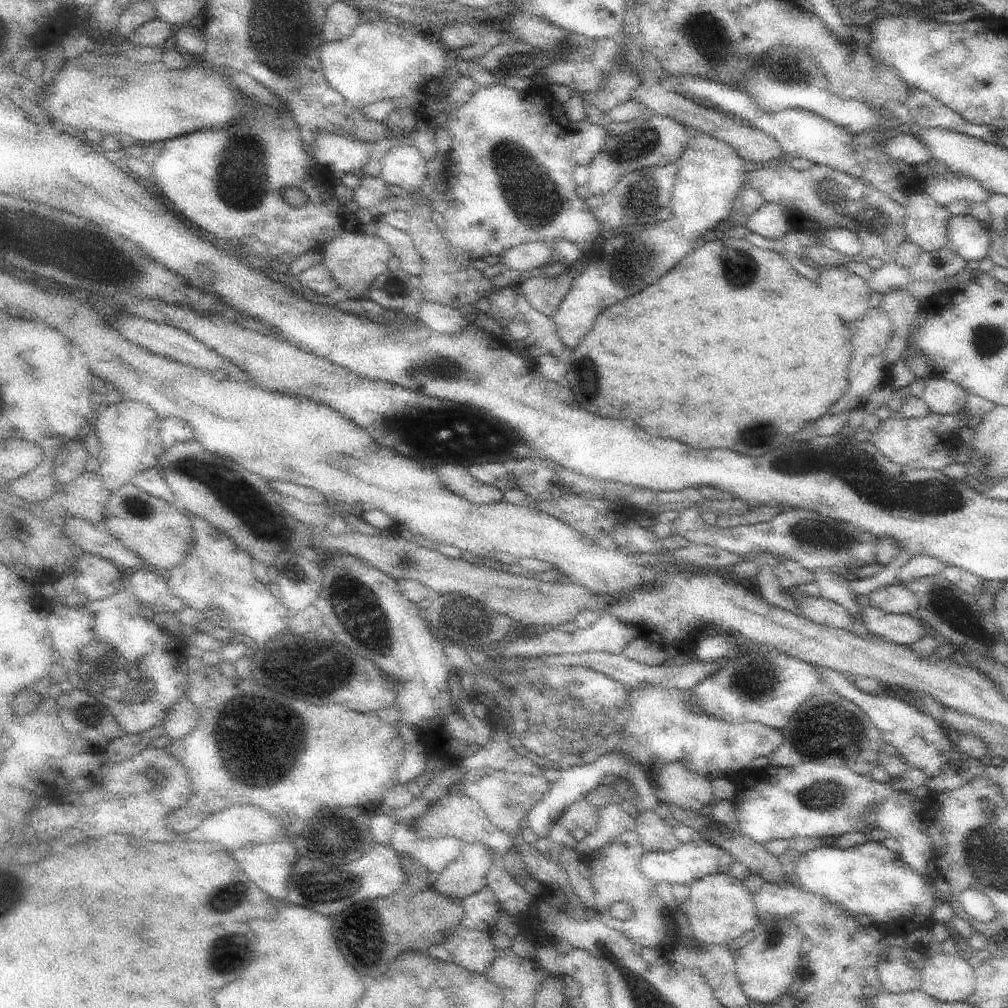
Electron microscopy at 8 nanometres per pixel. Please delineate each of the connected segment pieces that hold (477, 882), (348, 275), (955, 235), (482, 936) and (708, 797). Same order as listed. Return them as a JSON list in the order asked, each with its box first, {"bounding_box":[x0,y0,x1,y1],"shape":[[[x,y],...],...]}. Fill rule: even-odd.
[{"bounding_box":[433,843,492,901],"shape":[[[464,843],[460,852],[452,864],[435,876],[433,888],[444,896],[463,901],[487,886],[492,852],[482,843]]]},{"bounding_box":[323,229,394,297],"shape":[[[372,229],[363,232],[358,230],[344,231],[338,238],[327,244],[323,252],[323,267],[330,273],[338,288],[350,292],[354,290],[356,297],[366,296],[374,286],[375,280],[388,271],[388,261],[394,255],[390,245]]]},{"bounding_box":[949,215,991,261],"shape":[[[951,215],[949,218],[949,244],[967,261],[988,261],[991,249],[991,227],[970,215]]]},{"bounding_box":[444,925,496,975],"shape":[[[460,925],[448,933],[444,946],[452,961],[481,975],[490,968],[496,952],[489,933],[465,929]]]},{"bounding_box":[654,761,715,811],"shape":[[[674,761],[662,768],[654,780],[656,796],[659,802],[698,811],[715,800],[712,781],[688,764]]]}]

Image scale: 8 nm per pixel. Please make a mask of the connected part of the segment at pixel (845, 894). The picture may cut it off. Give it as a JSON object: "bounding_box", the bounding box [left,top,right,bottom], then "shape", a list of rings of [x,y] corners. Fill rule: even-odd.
{"bounding_box":[792,841,946,936],"shape":[[[868,841],[847,849],[824,845],[805,852],[792,868],[794,879],[814,894],[825,896],[848,912],[868,914],[872,922],[886,935],[903,936],[916,928],[927,927],[933,916],[934,907],[939,901],[946,900],[941,895],[932,878],[916,872],[901,856],[892,852],[882,842]]]}

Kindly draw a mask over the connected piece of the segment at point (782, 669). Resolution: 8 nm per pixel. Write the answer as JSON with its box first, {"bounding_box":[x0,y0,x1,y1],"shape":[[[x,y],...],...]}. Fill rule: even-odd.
{"bounding_box":[691,630,828,731],"shape":[[[727,630],[722,636],[731,646],[729,654],[726,656],[727,662],[721,669],[712,673],[704,682],[693,688],[691,694],[694,706],[707,715],[715,716],[729,723],[740,724],[744,721],[762,723],[781,731],[801,704],[811,699],[812,696],[828,689],[821,683],[820,676],[813,664],[788,656],[771,645],[761,645],[744,639],[742,635],[734,630]]]}

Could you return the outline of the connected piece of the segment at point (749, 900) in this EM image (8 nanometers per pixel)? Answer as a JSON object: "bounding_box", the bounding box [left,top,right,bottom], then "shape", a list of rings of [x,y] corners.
{"bounding_box":[682,873,761,945],"shape":[[[729,873],[706,875],[691,884],[688,900],[682,905],[695,938],[709,945],[737,945],[742,934],[756,931],[761,924],[753,894],[740,879]]]}

